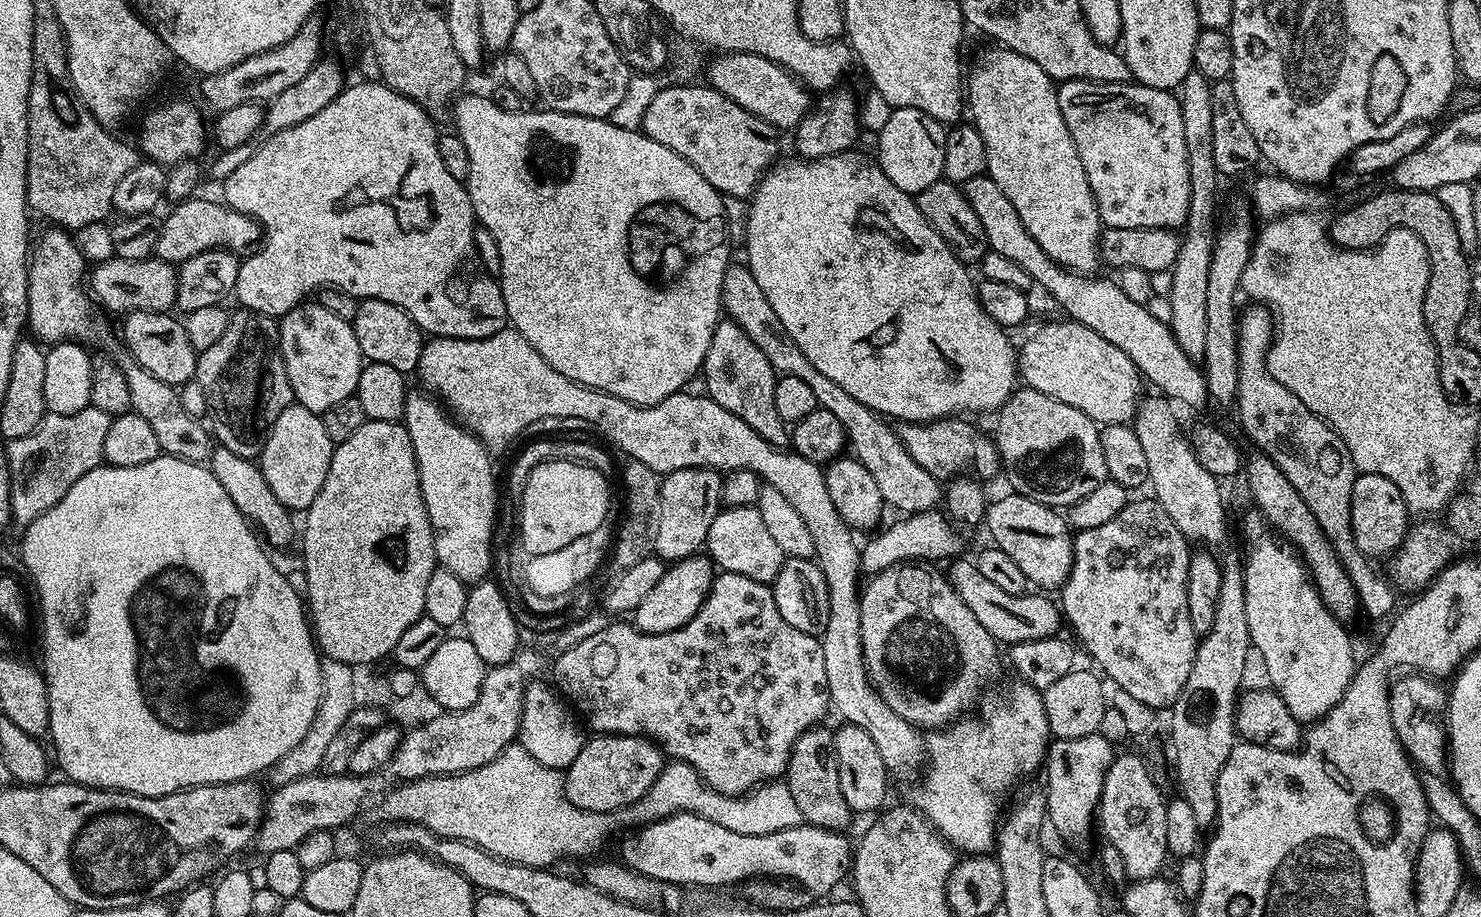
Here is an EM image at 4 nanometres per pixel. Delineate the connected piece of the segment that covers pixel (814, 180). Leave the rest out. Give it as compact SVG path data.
M849 150L846 152L839 152L838 154L830 154L826 158L818 158L817 160L806 160L803 158L791 158L792 160L781 159L779 162L772 165L771 168L765 172L760 185L756 187L755 192L752 193L748 204L748 217L744 220L744 252L748 255L746 265L749 271L752 272L754 279L758 282L759 289L762 290L770 307L778 316L778 321L786 328L786 333L797 343L799 350L813 363L813 367L820 370L822 374L826 374L826 378L830 378L835 385L842 386L850 394L851 398L857 399L858 402L865 404L870 411L879 414L884 418L891 418L893 416L896 422L903 422L905 424L923 424L929 421L942 420L945 418L956 418L961 414L968 414L964 412L992 412L992 414L999 413L1000 407L1011 398L1012 393L1018 387L1018 348L1012 340L1009 333L998 322L994 322L994 318L990 318L990 314L986 314L986 310L980 304L980 297L978 295L977 285L972 284L972 276L969 265L964 261L958 259L954 254L954 250L942 238L942 234L938 234L938 230L934 230L934 226L930 226L930 222L926 222L926 218L922 214L922 210L918 210L915 199L911 195L903 192L890 182L886 174L880 168L877 161L870 155L863 156L857 150Z

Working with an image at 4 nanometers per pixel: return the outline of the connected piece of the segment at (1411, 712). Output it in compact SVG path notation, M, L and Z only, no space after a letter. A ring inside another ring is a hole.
M1404 674L1401 680L1393 679L1388 689L1388 709L1392 728L1400 745L1419 769L1444 776L1450 760L1448 750L1448 721L1446 719L1446 692L1435 679L1423 674Z

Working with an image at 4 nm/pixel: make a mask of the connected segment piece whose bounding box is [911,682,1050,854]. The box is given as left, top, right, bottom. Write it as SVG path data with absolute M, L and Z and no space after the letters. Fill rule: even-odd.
M1015 683L1005 696L986 701L977 720L957 719L926 740L924 777L911 803L953 849L964 854L993 851L1004 799L1023 776L1034 775L1046 764L1050 733L1041 689Z

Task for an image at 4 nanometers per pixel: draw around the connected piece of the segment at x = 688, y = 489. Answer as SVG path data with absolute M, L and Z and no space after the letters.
M687 468L667 473L660 482L660 502L654 509L654 531L650 544L665 562L695 556L707 545L710 522L722 507L720 494L724 481L715 468Z

